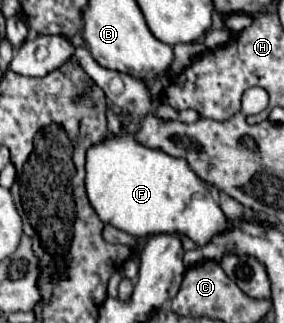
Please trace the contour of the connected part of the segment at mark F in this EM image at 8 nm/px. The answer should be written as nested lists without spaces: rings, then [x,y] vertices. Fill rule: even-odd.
[[[77,48],[75,58],[79,66],[87,72],[91,80],[99,88],[103,88],[105,96],[111,104],[121,106],[125,114],[123,134],[117,138],[109,138],[103,144],[89,148],[87,152],[87,194],[89,200],[105,224],[111,224],[119,230],[125,230],[135,236],[155,236],[155,234],[179,234],[189,236],[197,246],[207,244],[207,240],[227,228],[227,216],[211,196],[209,184],[199,178],[187,160],[171,158],[165,152],[151,150],[135,142],[133,130],[135,124],[149,112],[157,110],[157,100],[151,96],[151,90],[143,80],[133,78],[129,74],[113,72],[101,68],[87,48]],[[113,78],[121,78],[125,88],[121,94],[113,94],[109,90],[109,82]]]

